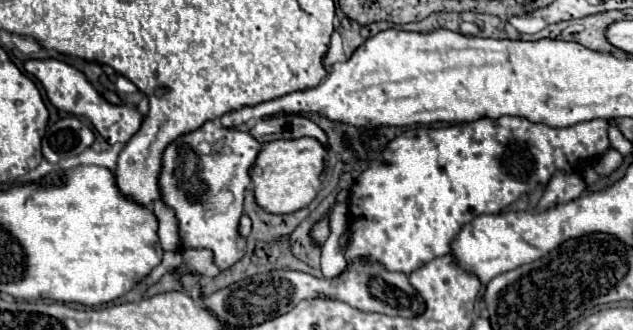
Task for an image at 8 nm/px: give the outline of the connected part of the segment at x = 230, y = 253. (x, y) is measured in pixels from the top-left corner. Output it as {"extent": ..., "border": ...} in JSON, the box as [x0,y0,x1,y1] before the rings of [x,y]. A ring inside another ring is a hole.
{"extent":[159,122,261,270],"border":[[[211,122],[203,124],[201,128],[183,134],[173,144],[167,146],[163,154],[163,168],[159,178],[161,196],[165,198],[165,204],[175,210],[179,220],[179,234],[183,248],[209,248],[215,252],[215,264],[225,270],[233,266],[243,252],[237,248],[239,232],[237,224],[243,210],[243,194],[247,184],[251,184],[249,170],[255,164],[257,156],[261,152],[261,144],[249,134],[241,130],[225,130],[215,128]],[[179,174],[181,186],[179,186]],[[227,188],[231,192],[231,204],[227,210],[217,212],[215,216],[207,216],[207,208],[203,208],[203,198],[207,198],[207,192],[217,194],[217,190]]]}

